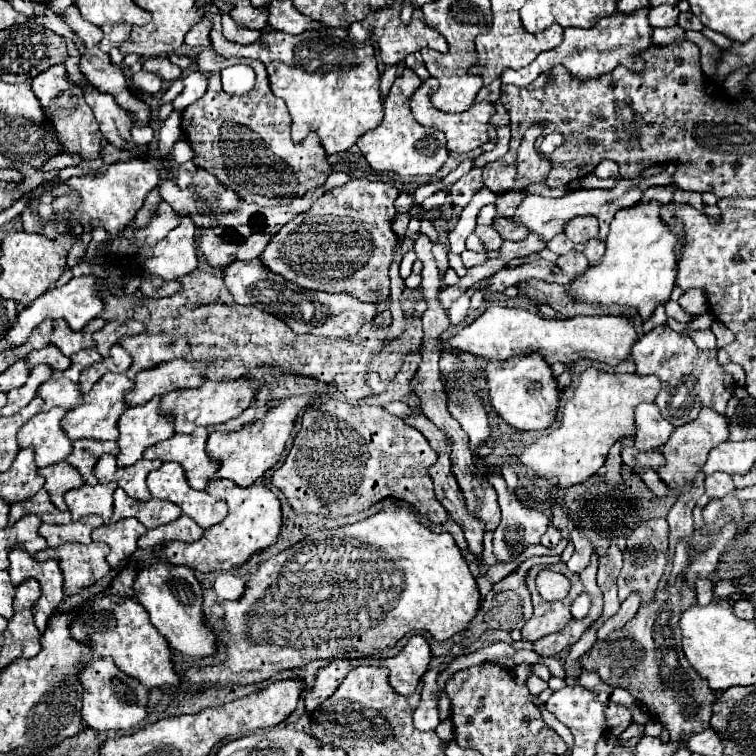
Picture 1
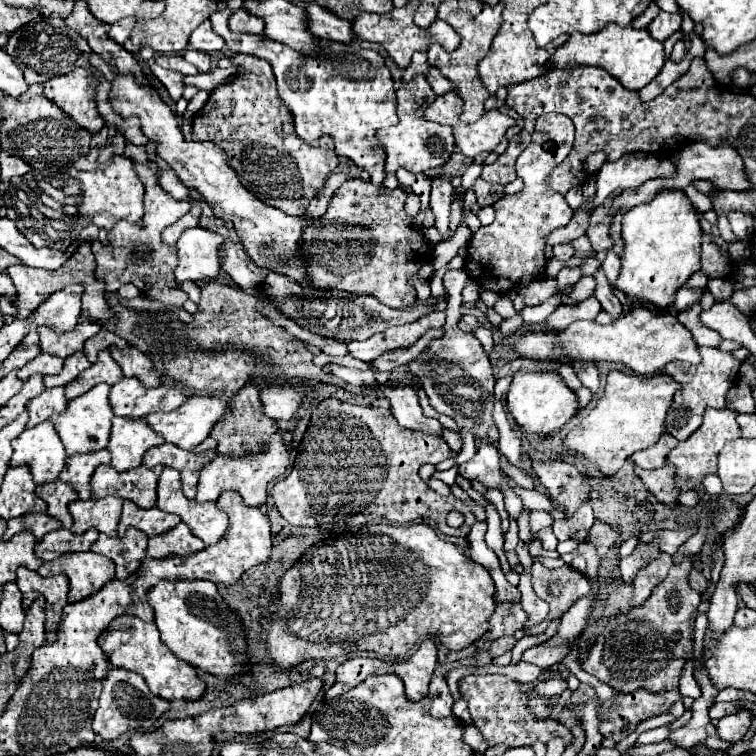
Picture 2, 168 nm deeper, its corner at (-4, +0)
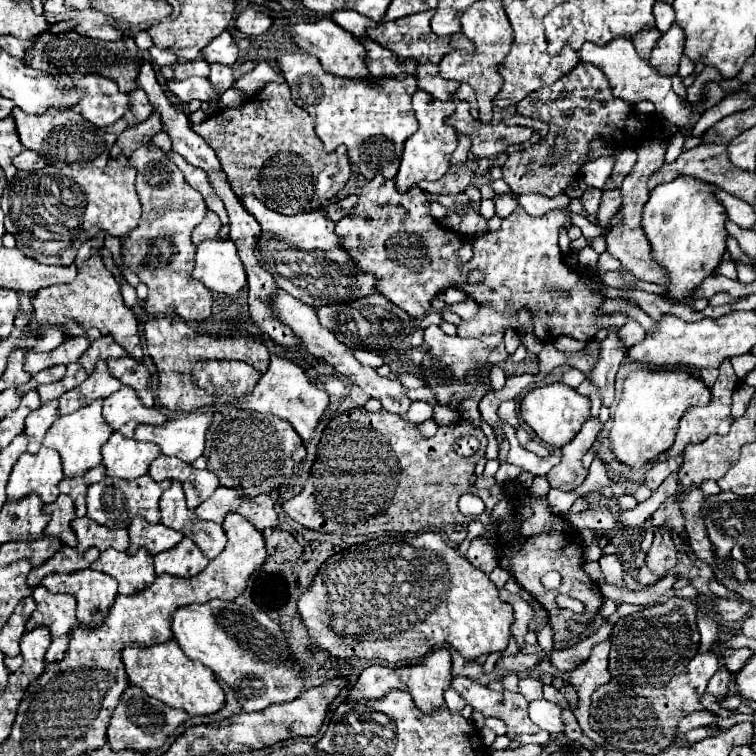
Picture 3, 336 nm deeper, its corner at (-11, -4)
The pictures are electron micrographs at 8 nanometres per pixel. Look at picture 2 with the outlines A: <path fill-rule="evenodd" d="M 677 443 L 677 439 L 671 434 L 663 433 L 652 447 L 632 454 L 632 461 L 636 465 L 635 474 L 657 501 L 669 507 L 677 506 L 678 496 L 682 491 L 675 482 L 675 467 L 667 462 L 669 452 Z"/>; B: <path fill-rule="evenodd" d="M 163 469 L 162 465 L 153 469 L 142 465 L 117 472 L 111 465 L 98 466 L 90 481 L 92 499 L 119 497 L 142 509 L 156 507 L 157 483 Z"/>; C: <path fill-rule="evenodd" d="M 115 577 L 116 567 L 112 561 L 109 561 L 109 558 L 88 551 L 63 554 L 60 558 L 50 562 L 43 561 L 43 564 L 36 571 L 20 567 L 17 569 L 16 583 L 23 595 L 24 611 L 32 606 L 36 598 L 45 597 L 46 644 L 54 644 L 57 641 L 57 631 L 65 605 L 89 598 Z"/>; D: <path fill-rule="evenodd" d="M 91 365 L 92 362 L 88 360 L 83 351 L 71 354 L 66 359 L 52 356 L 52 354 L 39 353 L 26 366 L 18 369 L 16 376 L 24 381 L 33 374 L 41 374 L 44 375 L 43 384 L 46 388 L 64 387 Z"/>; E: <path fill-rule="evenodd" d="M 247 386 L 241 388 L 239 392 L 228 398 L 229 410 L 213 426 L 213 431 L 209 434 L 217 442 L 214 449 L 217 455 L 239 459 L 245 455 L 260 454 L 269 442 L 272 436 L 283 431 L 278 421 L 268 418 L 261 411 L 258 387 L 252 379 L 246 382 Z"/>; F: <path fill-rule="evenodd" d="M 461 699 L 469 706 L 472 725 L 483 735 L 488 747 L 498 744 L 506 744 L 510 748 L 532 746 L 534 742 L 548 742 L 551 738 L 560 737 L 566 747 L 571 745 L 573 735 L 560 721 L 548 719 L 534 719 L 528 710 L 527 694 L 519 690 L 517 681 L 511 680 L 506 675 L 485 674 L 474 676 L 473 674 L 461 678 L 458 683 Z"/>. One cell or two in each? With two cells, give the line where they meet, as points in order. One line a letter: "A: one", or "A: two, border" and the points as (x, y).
A: two, border (667, 462), (654, 469), (636, 466)
B: one
C: two, border (35, 571), (41, 576), (62, 573), (68, 580), (68, 602)
D: two, border (64, 359), (62, 368), (59, 371), (44, 375)
E: one
F: one

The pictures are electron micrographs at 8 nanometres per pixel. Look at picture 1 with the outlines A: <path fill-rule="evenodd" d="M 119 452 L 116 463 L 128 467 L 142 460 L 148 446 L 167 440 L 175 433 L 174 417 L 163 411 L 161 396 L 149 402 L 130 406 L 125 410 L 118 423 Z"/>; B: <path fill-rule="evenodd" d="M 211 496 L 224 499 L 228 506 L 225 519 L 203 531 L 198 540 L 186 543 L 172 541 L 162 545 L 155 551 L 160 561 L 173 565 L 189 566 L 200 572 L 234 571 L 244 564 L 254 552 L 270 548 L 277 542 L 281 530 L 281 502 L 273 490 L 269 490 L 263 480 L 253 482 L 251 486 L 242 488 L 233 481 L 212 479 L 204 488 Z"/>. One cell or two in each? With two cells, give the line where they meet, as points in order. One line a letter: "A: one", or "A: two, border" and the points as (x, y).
A: one
B: one

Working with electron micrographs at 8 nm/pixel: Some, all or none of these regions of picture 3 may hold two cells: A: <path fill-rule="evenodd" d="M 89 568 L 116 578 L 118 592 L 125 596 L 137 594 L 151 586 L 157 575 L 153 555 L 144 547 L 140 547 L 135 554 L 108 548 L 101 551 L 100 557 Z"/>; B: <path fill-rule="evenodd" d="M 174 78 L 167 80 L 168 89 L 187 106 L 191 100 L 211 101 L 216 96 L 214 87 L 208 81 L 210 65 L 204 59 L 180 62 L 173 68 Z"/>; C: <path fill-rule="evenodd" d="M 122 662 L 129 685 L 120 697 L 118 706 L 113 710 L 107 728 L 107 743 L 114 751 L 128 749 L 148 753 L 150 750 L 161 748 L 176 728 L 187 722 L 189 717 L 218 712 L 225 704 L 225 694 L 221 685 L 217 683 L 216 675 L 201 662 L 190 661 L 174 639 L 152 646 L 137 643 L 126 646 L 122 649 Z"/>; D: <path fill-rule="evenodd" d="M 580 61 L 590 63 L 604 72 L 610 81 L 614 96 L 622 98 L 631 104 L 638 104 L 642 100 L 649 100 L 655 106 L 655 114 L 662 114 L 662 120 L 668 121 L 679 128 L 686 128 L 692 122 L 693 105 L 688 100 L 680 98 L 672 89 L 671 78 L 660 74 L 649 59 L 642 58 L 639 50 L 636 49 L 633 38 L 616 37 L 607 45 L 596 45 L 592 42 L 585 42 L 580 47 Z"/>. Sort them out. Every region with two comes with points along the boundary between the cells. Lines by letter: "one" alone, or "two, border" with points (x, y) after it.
A: one
B: two, border (206, 77), (192, 75), (181, 79), (174, 78)
C: two, border (129, 685), (139, 686), (149, 695), (171, 707), (183, 709), (189, 716)
D: one

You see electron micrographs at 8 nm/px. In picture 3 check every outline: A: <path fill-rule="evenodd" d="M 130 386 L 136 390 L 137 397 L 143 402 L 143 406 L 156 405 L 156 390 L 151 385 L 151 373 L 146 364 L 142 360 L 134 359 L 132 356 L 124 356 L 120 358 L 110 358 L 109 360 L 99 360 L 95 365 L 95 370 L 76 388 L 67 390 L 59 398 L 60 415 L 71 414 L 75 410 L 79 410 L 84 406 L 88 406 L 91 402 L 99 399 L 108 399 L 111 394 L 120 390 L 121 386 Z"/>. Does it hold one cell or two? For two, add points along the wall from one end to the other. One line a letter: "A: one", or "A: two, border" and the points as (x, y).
A: two, border (107, 361), (108, 371), (123, 384)

